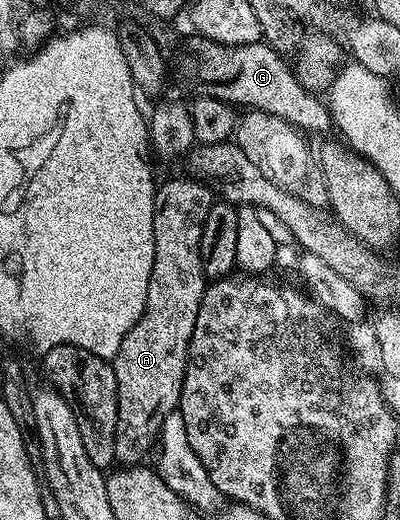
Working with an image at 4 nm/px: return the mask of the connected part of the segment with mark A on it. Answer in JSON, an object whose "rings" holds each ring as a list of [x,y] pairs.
{"rings":[[[175,178],[158,187],[153,220],[155,260],[147,307],[113,359],[119,397],[115,462],[127,468],[142,463],[143,457],[156,449],[163,421],[176,413],[187,371],[187,349],[197,324],[203,291],[209,285],[203,272],[201,238],[213,197],[206,181],[191,178]]]}

